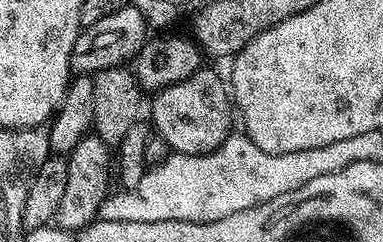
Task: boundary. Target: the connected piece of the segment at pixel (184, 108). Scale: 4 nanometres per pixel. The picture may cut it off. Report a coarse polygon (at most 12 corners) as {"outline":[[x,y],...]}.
{"outline":[[195,71],[154,98],[178,154],[218,150],[234,129],[230,87]]}

